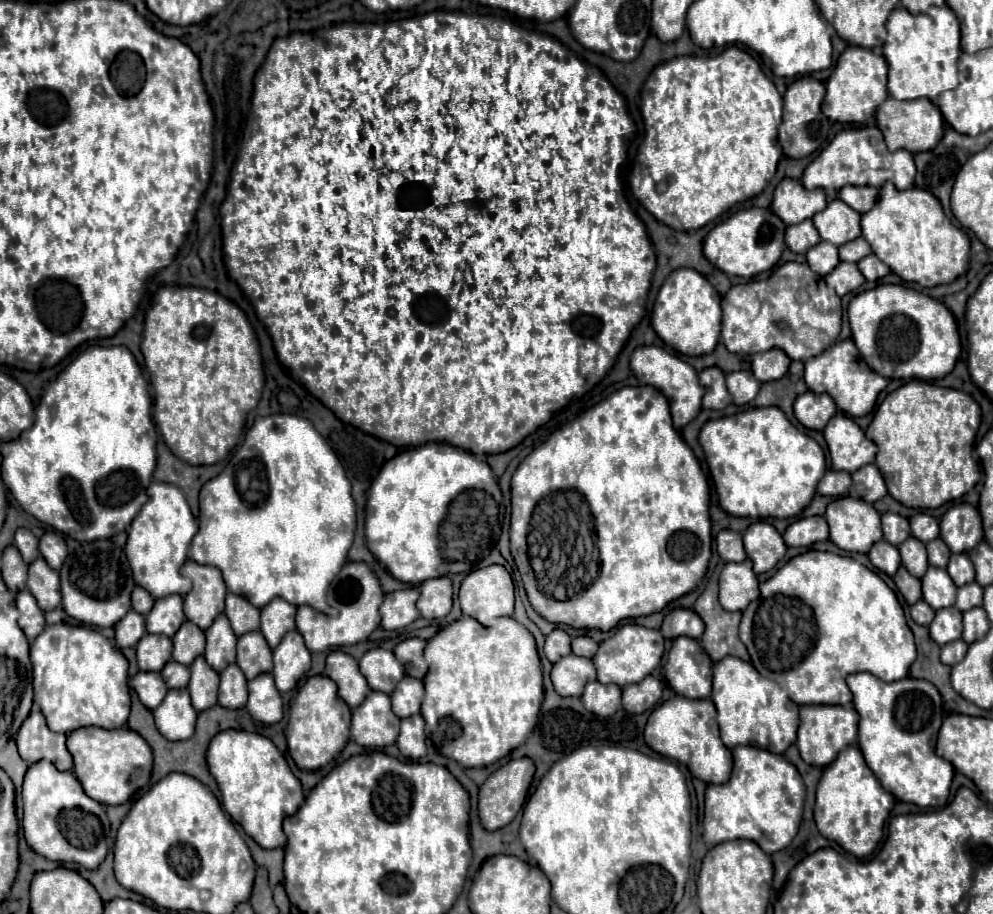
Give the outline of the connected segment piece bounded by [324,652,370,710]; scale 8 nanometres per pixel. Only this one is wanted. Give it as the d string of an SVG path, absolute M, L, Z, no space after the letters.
M330 652L326 660L326 672L338 686L338 696L354 710L370 692L366 678L362 676L358 662L346 652Z

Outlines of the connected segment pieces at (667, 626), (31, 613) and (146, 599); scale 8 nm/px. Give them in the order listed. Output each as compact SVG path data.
M678 608L678 610L672 610L662 626L660 626L660 634L664 638L678 638L678 636L688 636L688 638L694 638L698 640L702 636L704 628L702 628L702 620L698 620L698 616L694 616L692 610L684 610L684 608Z
M26 590L18 592L16 608L20 612L18 626L22 628L26 638L32 642L46 626L44 624L44 612L38 608L38 604L34 604L34 596L30 596L30 592L26 592Z
M134 586L134 592L132 592L132 608L134 608L138 614L146 616L146 614L150 612L152 604L154 604L154 598L152 598L144 588Z

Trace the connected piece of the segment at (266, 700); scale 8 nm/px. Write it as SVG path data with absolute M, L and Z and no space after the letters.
M270 674L256 676L254 680L248 682L248 712L254 720L262 724L276 724L282 718L284 706L282 706L282 696L274 688L274 678Z

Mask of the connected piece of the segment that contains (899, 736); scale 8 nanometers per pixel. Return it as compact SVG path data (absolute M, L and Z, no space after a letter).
M870 672L850 674L846 684L854 694L852 702L860 716L858 748L882 786L894 798L920 808L946 806L954 766L936 756L936 736L944 722L942 698L936 686L910 676L888 684Z

